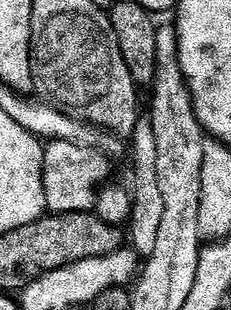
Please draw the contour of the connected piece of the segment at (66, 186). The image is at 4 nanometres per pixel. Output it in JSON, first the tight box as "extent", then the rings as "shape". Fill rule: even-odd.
{"extent":[44,141,113,215],"shape":[[[70,141],[44,143],[44,206],[49,212],[65,215],[91,212],[96,206],[96,192],[109,182],[113,165],[110,159],[94,148],[79,147]]]}

